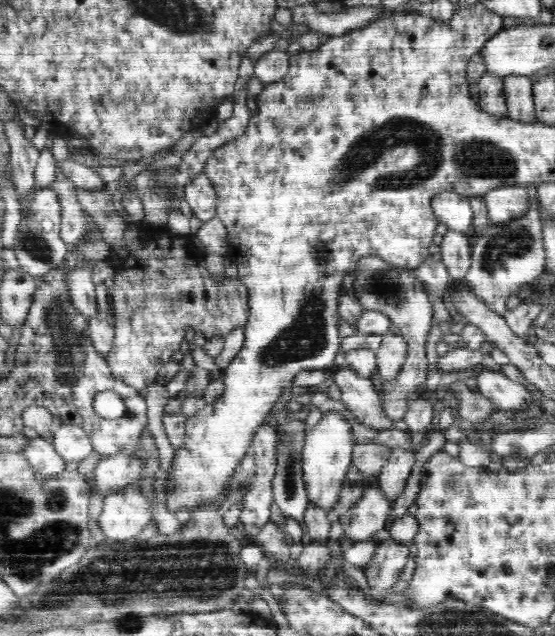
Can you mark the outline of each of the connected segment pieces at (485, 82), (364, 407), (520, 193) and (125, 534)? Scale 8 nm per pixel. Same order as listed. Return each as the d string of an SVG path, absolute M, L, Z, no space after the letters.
M487 72L475 85L478 86L480 92L480 98L476 100L479 108L494 118L508 118L503 79Z
M341 365L334 374L335 393L342 404L348 408L348 411L356 417L356 422L368 426L368 428L375 428L385 430L390 429L393 421L385 417L385 411L382 411L382 403L380 403L379 386L372 378L360 376L350 365Z
M502 184L483 197L489 224L504 223L522 216L532 205L532 188L522 184Z
M135 484L123 486L118 492L103 498L97 521L110 541L135 541L153 514L148 499Z

